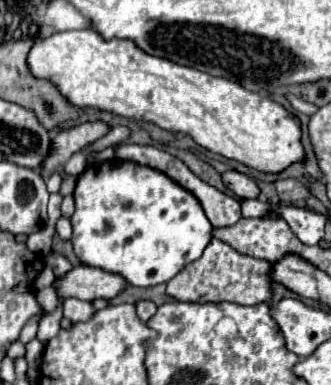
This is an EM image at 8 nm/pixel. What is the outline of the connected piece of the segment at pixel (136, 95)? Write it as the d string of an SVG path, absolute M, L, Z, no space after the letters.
M94 30L54 32L48 38L36 38L32 50L28 52L28 70L34 78L54 84L58 92L78 108L98 108L128 120L152 122L164 130L184 132L210 152L232 158L254 170L280 172L304 156L300 142L300 120L290 116L280 104L262 94L248 92L226 78L216 78L196 68L144 54L134 42L128 40L104 40Z

